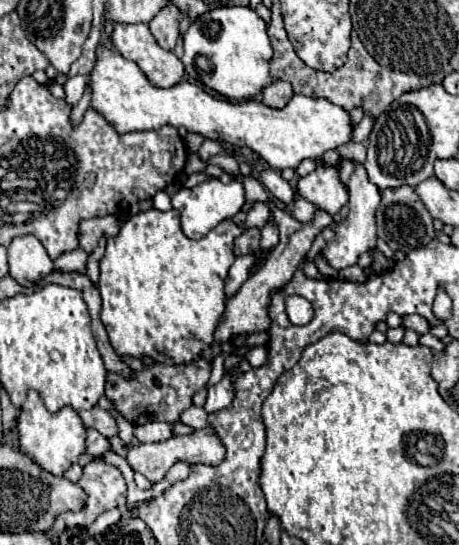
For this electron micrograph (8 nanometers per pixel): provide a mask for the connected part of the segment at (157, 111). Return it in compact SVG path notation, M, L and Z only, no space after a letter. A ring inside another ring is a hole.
M108 43L96 47L94 69L88 75L92 91L90 107L98 111L116 133L148 131L162 125L186 127L208 139L218 139L230 145L244 145L258 153L272 169L282 171L286 167L296 169L304 159L320 161L326 151L334 151L352 139L350 113L344 107L334 105L328 99L316 99L306 95L294 95L284 109L264 107L260 101L230 103L226 99L214 99L202 87L188 81L180 81L170 89L154 87L134 61L124 59Z

